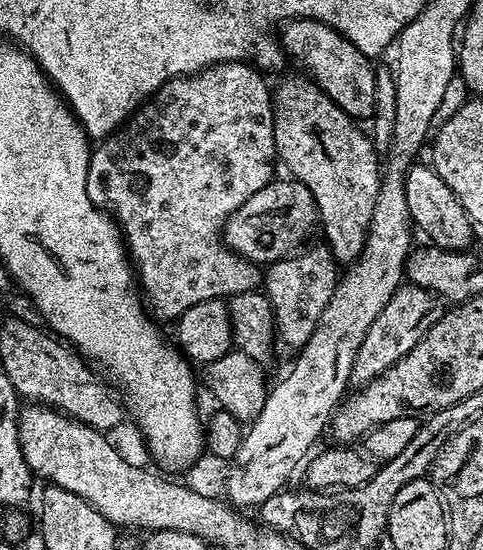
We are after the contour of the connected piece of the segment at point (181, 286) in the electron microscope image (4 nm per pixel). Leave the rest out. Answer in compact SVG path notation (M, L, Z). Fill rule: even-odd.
M223 61L219 64L209 65L206 68L197 70L195 73L187 73L180 77L170 77L159 89L155 90L139 108L127 118L122 126L123 133L123 167L129 174L130 181L139 190L139 199L134 195L127 193L120 197L119 202L115 205L114 216L118 221L122 236L129 248L130 256L134 259L135 271L146 296L153 299L154 307L159 312L172 317L178 317L183 314L189 307L197 303L207 302L218 299L230 299L236 294L250 293L258 290L261 285L261 269L254 261L248 261L245 257L240 257L238 253L228 249L226 242L223 241L223 226L230 217L243 206L261 187L265 187L273 180L271 173L271 161L276 160L275 155L275 123L271 112L272 94L269 92L269 85L263 82L264 74L258 68L242 61ZM145 229L152 243L145 243Z

